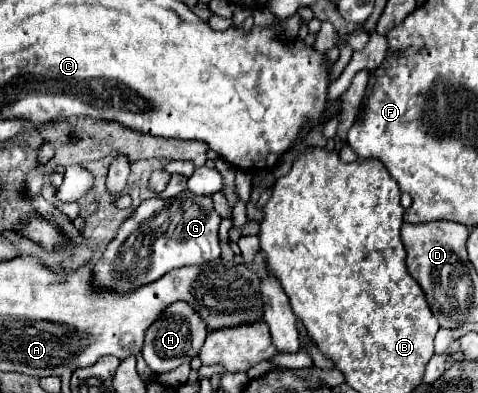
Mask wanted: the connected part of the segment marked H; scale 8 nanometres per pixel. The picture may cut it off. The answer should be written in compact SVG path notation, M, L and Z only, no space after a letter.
M174 303L170 305L162 315L160 319L146 331L146 339L144 339L144 349L142 349L142 355L144 355L144 361L148 363L148 367L156 373L156 375L162 375L162 373L168 373L176 367L180 367L182 363L194 359L198 355L198 351L202 349L202 343L206 341L206 325L200 321L200 317L196 315L196 311L192 311L190 305L186 303Z

